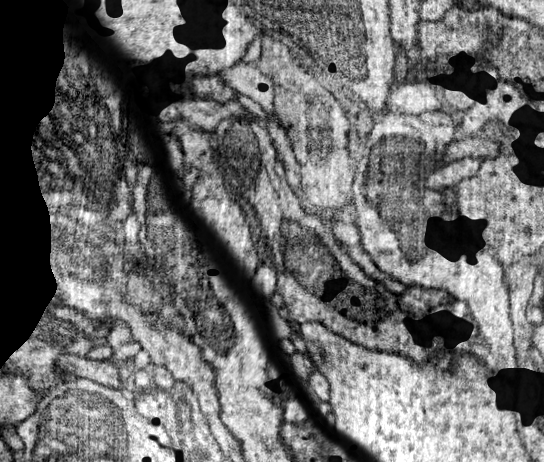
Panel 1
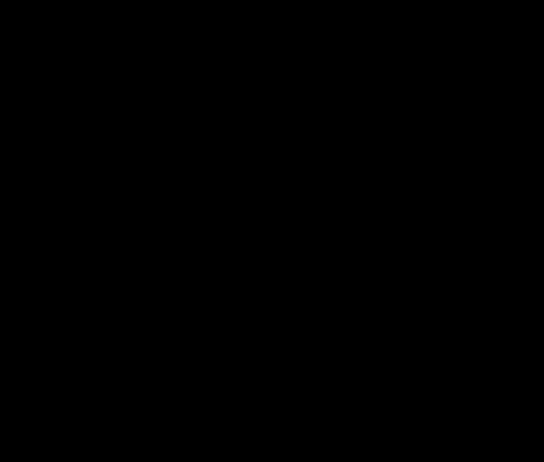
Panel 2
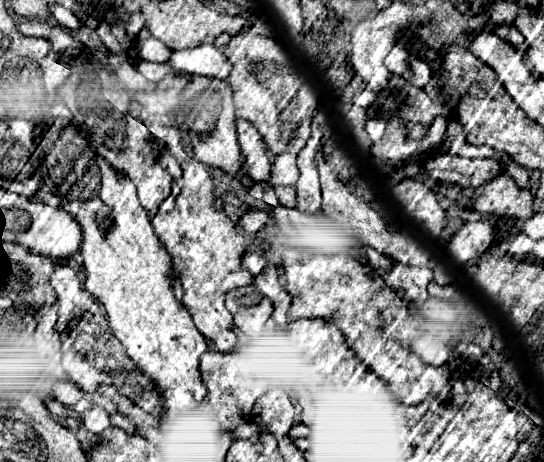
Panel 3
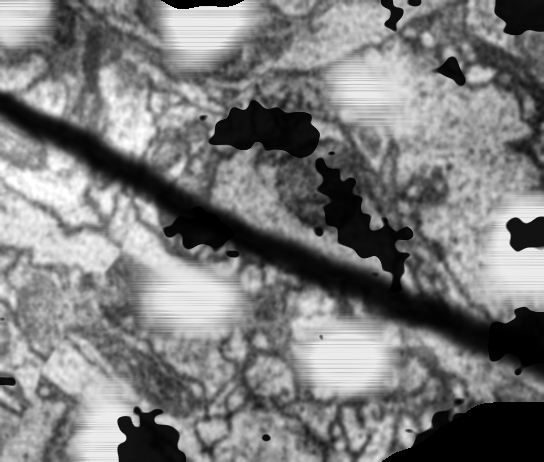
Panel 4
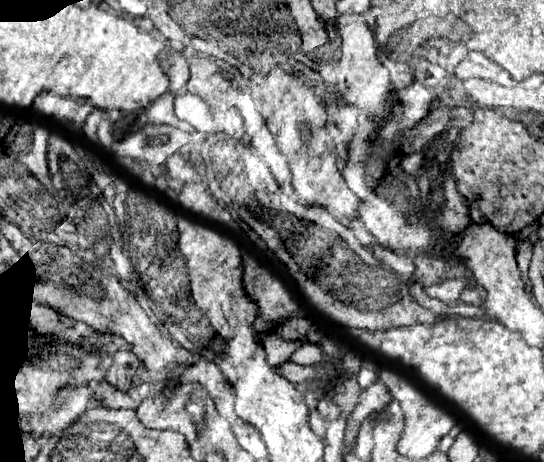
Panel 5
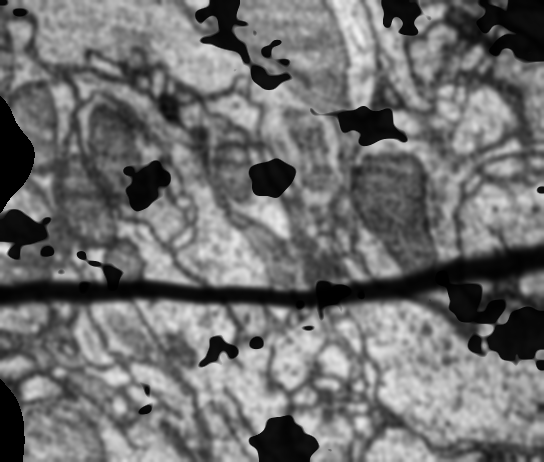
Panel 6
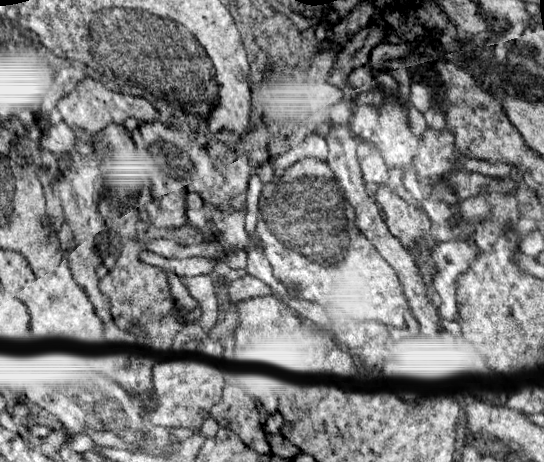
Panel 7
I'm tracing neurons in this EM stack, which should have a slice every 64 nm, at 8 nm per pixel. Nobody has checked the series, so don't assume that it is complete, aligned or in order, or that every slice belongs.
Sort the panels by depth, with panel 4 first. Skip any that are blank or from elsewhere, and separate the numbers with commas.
4, 7, 3, 6, 1, 5

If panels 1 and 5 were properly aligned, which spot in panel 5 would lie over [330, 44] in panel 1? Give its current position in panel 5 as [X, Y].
[265, 53]

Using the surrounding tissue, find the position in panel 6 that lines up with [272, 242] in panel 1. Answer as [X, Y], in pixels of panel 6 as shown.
[286, 265]

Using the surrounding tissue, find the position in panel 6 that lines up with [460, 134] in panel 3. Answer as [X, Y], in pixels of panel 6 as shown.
[527, 131]

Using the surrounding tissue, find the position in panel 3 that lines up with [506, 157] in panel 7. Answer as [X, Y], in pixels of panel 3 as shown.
[527, 149]

